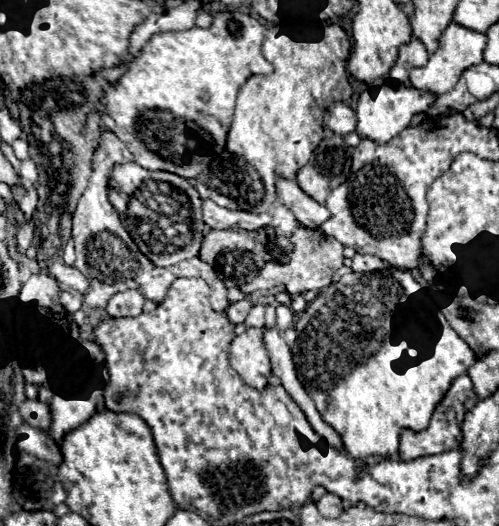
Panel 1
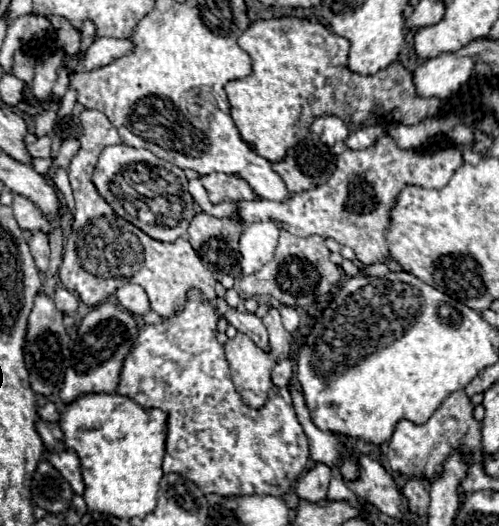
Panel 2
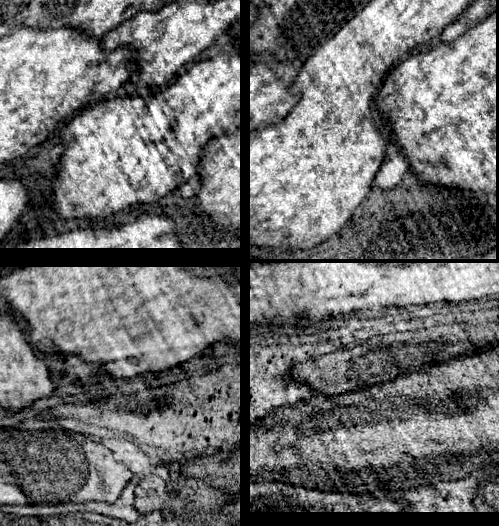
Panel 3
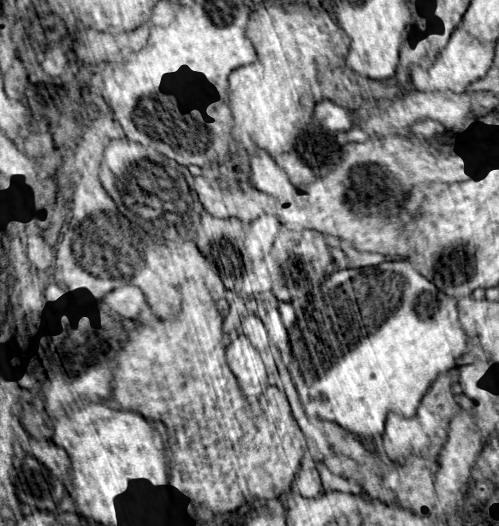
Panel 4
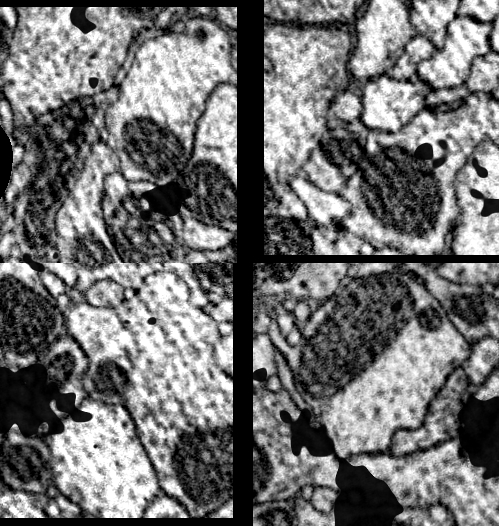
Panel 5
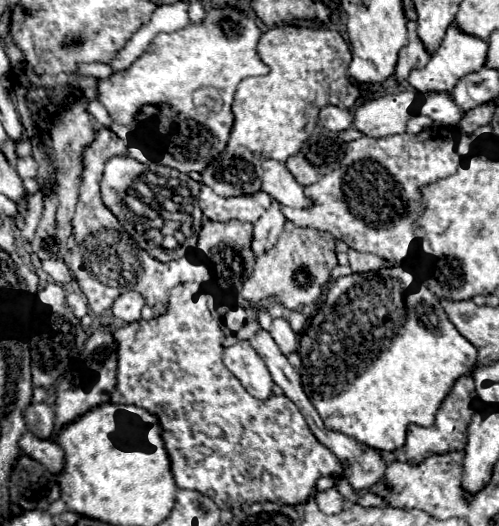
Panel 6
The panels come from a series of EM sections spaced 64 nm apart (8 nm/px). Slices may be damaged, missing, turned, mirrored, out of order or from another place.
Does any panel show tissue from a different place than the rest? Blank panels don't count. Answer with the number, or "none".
3

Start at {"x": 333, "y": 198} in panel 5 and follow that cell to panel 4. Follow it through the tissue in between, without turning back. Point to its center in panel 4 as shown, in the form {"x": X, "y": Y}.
{"x": 266, "y": 174}

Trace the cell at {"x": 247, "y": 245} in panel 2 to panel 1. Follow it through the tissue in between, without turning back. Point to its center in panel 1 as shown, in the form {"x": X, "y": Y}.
{"x": 284, "y": 222}

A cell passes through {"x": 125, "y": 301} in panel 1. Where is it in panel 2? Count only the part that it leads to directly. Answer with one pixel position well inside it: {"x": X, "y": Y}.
{"x": 131, "y": 298}

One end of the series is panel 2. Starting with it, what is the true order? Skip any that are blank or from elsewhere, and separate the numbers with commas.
2, 4, 6, 1, 5

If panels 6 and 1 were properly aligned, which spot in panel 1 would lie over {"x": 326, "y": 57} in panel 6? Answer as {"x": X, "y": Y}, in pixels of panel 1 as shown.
{"x": 329, "y": 48}

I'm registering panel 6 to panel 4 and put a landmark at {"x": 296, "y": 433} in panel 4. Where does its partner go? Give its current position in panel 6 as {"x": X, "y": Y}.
{"x": 313, "y": 447}

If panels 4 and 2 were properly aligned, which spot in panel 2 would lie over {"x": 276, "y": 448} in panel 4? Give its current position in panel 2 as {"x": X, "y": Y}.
{"x": 279, "y": 446}

